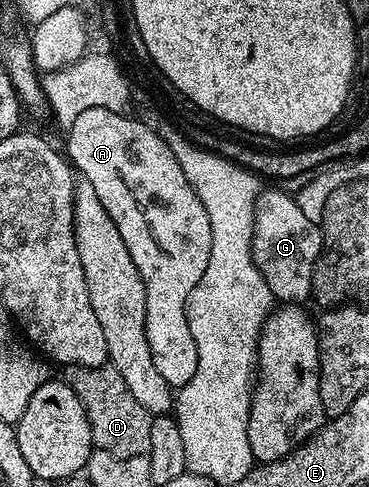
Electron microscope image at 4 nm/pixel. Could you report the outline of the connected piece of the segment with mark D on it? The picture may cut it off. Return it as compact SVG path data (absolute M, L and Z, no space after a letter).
M108 363L99 367L66 365L63 373L65 384L71 387L71 391L75 391L75 395L79 395L87 411L93 443L97 449L116 457L140 457L148 454L153 417L135 400L135 395L127 391L127 383L123 383L123 375L119 375L115 366Z

